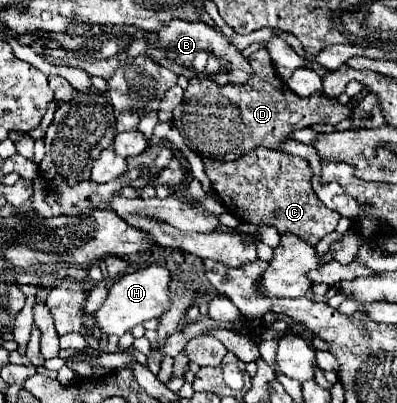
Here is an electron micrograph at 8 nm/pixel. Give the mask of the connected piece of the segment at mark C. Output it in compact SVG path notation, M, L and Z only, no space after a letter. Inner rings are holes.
M257 147L237 161L225 163L205 157L203 165L227 211L245 223L273 225L279 233L293 233L309 245L317 245L325 235L335 231L341 219L337 211L325 207L315 195L311 187L313 171L303 157Z

